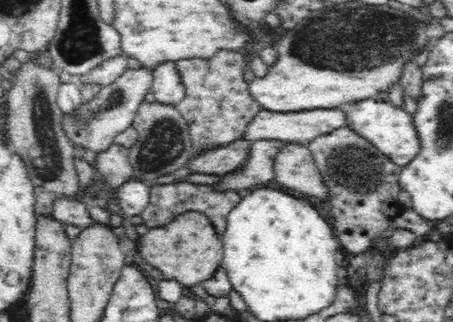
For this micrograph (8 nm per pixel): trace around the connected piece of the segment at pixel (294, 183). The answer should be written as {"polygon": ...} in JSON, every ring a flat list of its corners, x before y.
{"polygon":[[297,143,283,144,274,154,273,169,276,182,281,186,326,202,326,185,306,146]]}

